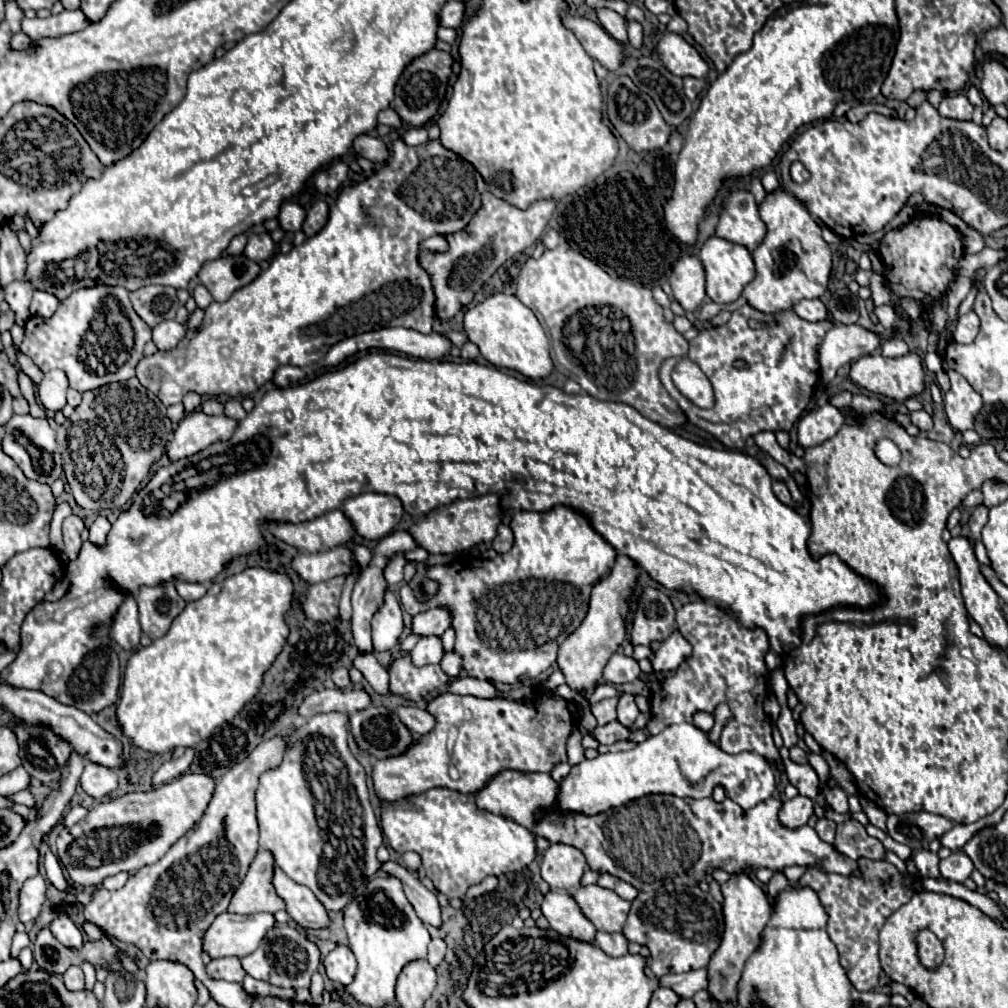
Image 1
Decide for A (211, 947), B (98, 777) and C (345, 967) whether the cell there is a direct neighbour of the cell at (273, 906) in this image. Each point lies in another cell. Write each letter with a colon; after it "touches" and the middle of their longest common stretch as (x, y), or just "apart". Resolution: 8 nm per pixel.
A: touches (250, 913)
B: apart
C: apart

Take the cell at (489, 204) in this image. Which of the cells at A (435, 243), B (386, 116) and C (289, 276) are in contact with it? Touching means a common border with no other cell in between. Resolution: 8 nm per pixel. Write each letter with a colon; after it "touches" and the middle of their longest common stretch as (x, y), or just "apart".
A: touches (438, 251)
B: apart
C: touches (430, 282)

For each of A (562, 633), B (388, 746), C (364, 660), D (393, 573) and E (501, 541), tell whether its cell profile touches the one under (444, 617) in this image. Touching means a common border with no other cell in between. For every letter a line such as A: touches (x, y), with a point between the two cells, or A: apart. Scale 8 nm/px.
A: touches (436, 607)
B: apart
C: apart
D: apart
E: apart

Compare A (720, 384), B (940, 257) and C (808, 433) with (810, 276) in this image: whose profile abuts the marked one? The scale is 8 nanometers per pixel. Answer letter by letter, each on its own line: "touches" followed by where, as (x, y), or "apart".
A: touches (762, 311)
B: apart
C: apart

